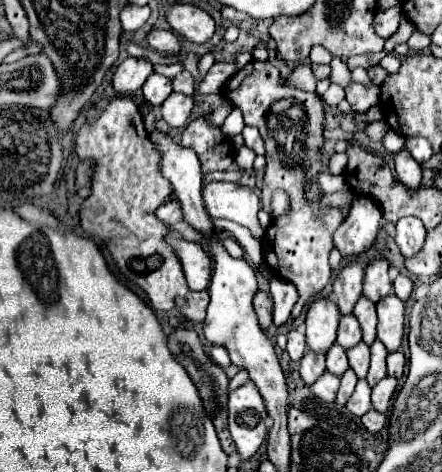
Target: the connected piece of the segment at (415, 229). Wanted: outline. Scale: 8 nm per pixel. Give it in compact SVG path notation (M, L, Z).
M404 217L396 223L396 243L404 257L416 255L424 245L426 229L416 217Z

